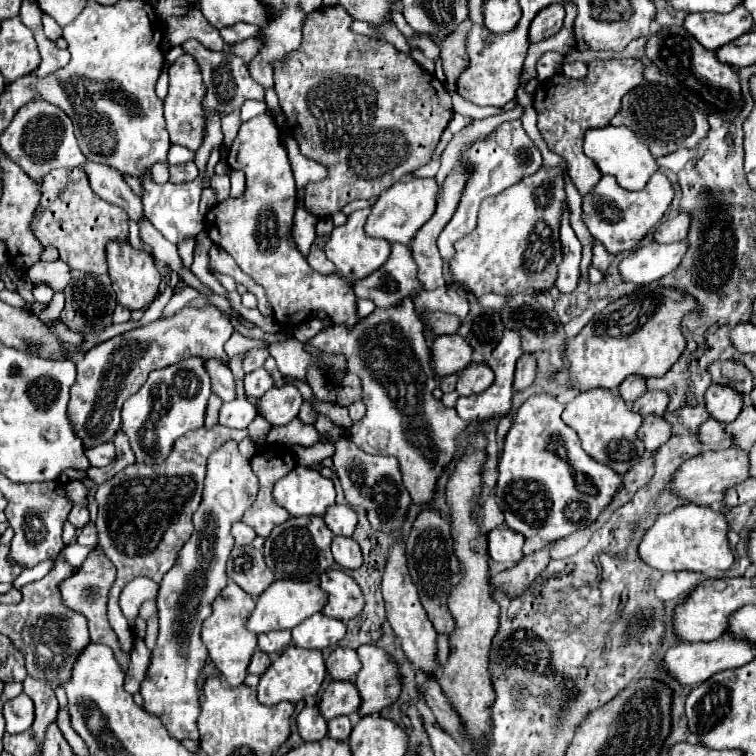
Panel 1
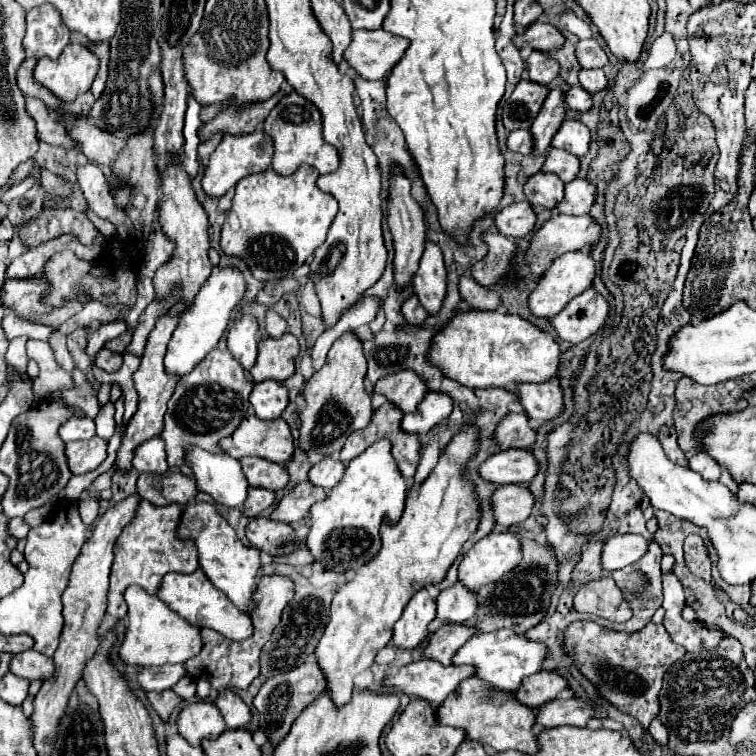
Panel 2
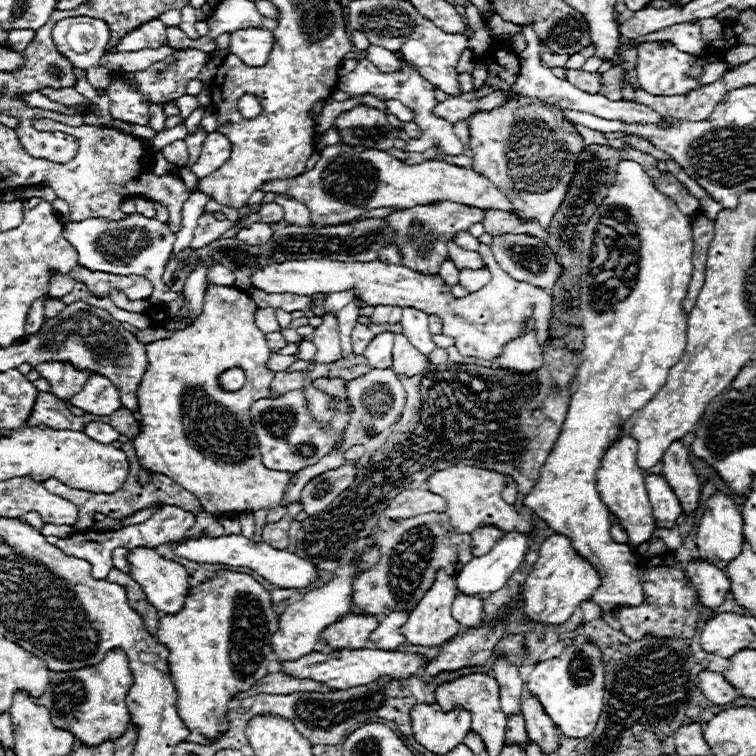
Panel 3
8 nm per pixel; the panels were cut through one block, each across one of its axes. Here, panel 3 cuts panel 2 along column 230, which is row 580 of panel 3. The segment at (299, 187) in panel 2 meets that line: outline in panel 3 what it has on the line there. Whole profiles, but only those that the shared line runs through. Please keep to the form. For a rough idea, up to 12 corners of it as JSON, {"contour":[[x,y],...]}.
{"contour":[[218,570],[156,632],[190,742],[226,730],[278,630],[252,576]]}

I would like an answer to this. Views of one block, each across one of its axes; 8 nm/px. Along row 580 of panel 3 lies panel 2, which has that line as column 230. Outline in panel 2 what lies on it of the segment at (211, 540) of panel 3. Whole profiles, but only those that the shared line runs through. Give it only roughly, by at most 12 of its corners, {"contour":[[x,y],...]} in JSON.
{"contour":[[218,268],[182,316],[164,360],[184,376],[218,344],[246,292]]}

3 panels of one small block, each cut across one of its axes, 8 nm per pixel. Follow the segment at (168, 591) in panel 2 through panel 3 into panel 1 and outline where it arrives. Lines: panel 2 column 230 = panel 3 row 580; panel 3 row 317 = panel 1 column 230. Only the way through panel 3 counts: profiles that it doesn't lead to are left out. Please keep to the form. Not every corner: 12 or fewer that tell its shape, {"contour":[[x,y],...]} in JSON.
{"contour":[[232,580],[212,602],[202,642],[230,686],[256,650],[254,600]]}

